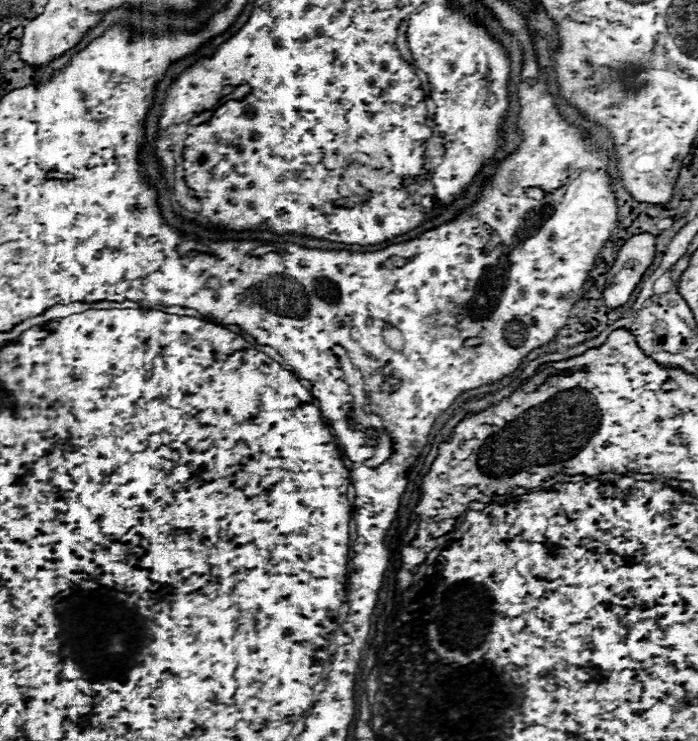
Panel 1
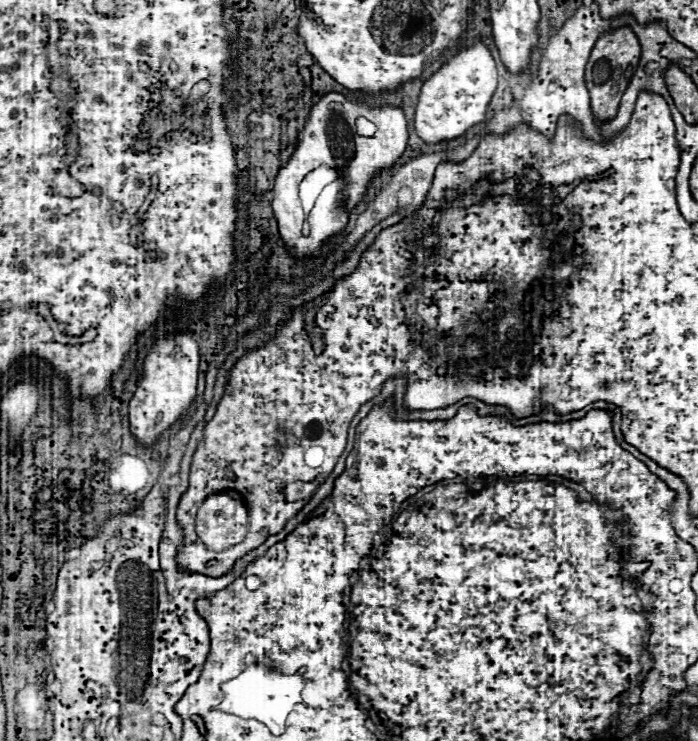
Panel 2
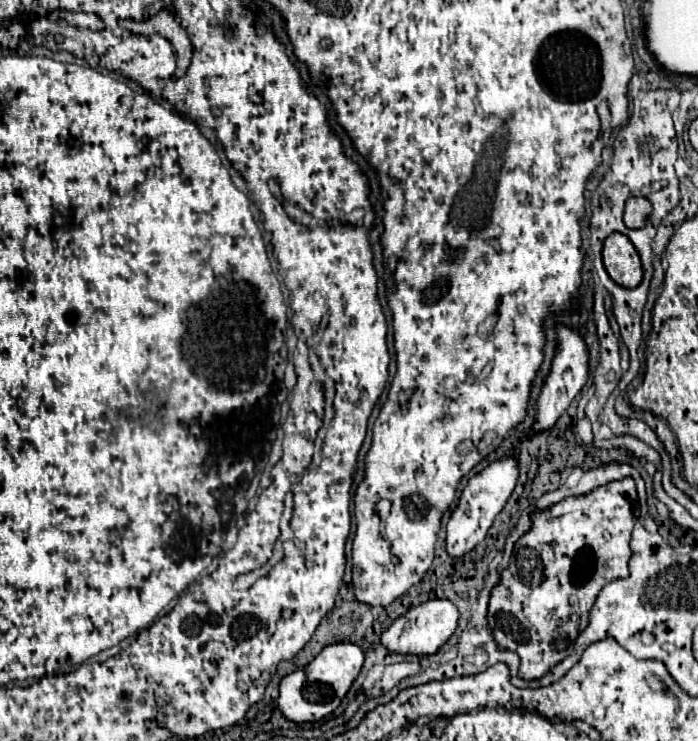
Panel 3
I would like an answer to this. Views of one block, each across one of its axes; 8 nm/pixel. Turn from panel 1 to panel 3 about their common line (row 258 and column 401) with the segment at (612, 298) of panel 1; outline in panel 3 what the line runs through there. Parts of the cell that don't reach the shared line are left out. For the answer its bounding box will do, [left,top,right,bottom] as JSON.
[380,600,458,654]

